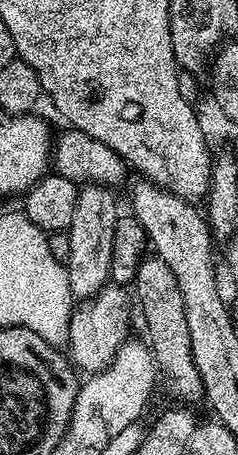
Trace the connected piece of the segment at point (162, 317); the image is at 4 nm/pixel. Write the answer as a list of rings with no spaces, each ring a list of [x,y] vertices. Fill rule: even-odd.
[[[154,254],[144,256],[141,266],[137,266],[137,274],[133,285],[135,296],[139,299],[139,308],[143,311],[143,324],[147,327],[146,339],[151,352],[155,356],[158,371],[167,380],[171,380],[171,392],[176,401],[187,406],[204,399],[201,374],[197,374],[197,366],[193,362],[193,350],[189,342],[189,321],[185,318],[185,302],[181,298],[181,289],[177,286],[177,278],[173,278],[173,270],[161,262]]]

